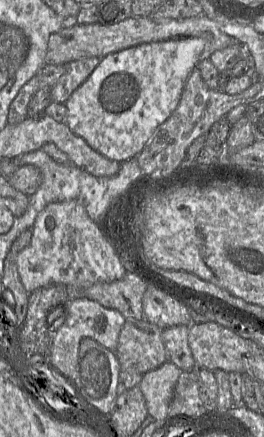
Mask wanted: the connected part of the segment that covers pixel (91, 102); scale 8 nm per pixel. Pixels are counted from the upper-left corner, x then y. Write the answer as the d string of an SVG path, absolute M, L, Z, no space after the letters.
M199 37L177 38L165 41L143 43L120 50L118 52L110 53L101 59L100 63L96 66L89 77L71 94L68 100L64 103L67 109L65 123L73 133L83 138L91 148L109 160L123 163L131 158L136 158L137 155L143 150L147 142L151 139L158 126L161 125L176 109L187 78L193 69L197 67L198 62L204 56L207 56L207 42L205 39Z

